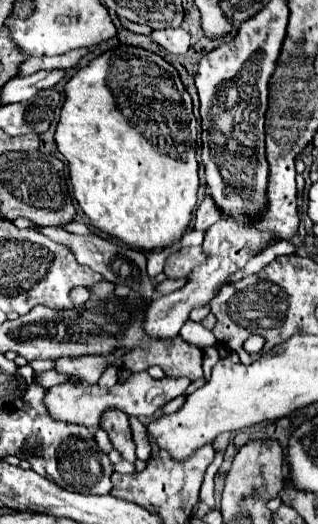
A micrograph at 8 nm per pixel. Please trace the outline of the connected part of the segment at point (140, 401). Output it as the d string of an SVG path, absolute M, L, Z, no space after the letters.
M145 371L145 373L129 375L125 383L117 383L111 389L99 387L99 385L87 385L87 383L83 383L83 385L55 385L47 391L45 403L47 403L47 409L53 419L61 419L67 423L81 423L81 425L87 425L89 429L93 429L93 427L99 427L103 413L111 411L111 409L123 411L129 417L153 417L167 401L183 395L183 391L187 389L189 383L191 381L187 377L153 379Z

